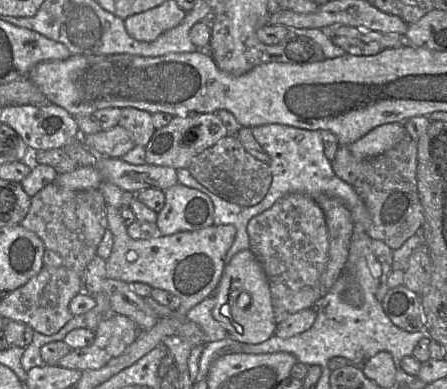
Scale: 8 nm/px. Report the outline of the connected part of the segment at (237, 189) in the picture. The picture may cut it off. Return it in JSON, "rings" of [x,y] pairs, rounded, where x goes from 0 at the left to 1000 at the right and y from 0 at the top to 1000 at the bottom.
{"rings":[[[517,344],[430,406],[418,437],[474,496],[535,530],[568,530],[584,519],[609,468],[602,424],[557,396],[528,347]]]}

